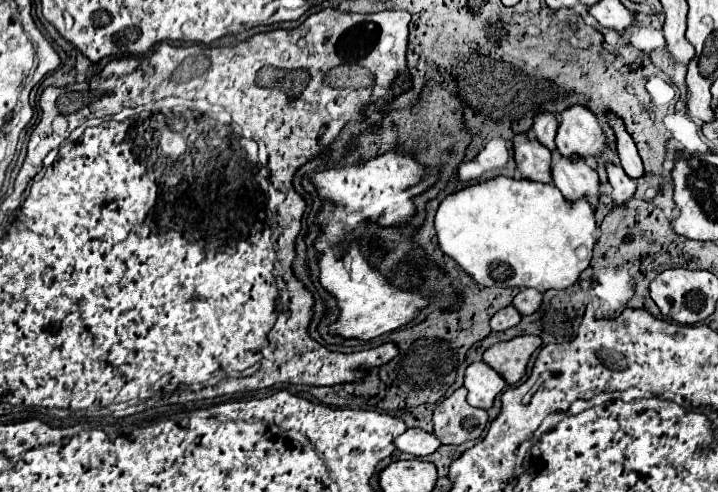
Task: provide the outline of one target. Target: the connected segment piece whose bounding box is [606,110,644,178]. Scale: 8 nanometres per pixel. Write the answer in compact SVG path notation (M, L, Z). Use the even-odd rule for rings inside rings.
M606 110L606 118L608 118L608 126L612 128L612 132L616 136L614 144L616 144L616 152L620 158L620 166L624 168L624 172L630 178L640 178L644 172L644 166L642 166L642 160L640 160L638 150L634 146L634 140L626 132L622 120L616 114L612 114L612 110Z

